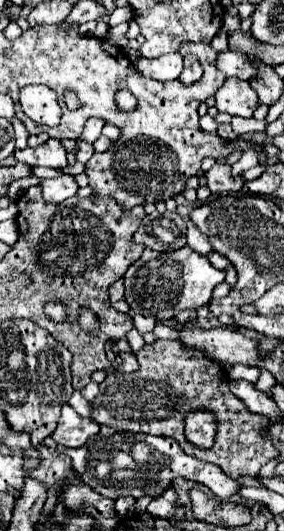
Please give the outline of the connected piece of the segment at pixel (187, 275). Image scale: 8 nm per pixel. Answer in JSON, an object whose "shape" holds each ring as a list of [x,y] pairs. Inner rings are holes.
{"shape":[[[189,246],[173,252],[155,252],[145,248],[143,256],[131,264],[123,276],[125,300],[131,310],[155,320],[171,320],[183,310],[197,310],[211,300],[213,288],[223,280],[225,272],[217,270],[205,256],[197,254]]]}

